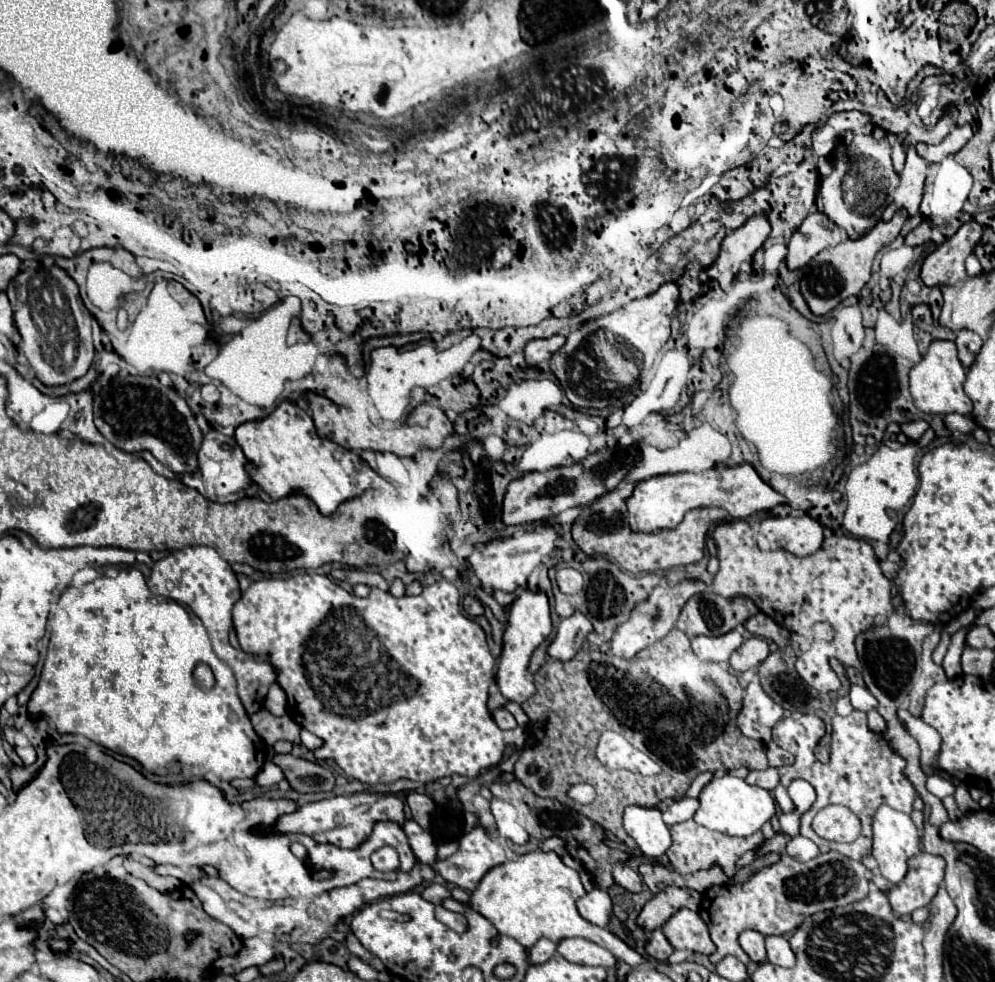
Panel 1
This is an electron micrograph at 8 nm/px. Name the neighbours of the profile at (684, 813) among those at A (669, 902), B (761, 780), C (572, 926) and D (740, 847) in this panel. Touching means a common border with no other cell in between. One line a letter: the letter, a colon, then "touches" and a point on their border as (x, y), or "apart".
A: apart
B: apart
C: apart
D: touches (680, 822)

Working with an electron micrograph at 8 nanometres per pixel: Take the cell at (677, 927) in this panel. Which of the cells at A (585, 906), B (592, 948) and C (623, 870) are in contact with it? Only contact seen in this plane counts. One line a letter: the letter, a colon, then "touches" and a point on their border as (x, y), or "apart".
A: apart
B: apart
C: apart

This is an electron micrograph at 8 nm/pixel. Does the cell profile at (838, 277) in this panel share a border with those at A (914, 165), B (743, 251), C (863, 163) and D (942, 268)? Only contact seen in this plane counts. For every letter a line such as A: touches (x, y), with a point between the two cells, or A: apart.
A: touches (905, 210)
B: apart
C: touches (865, 234)
D: apart

